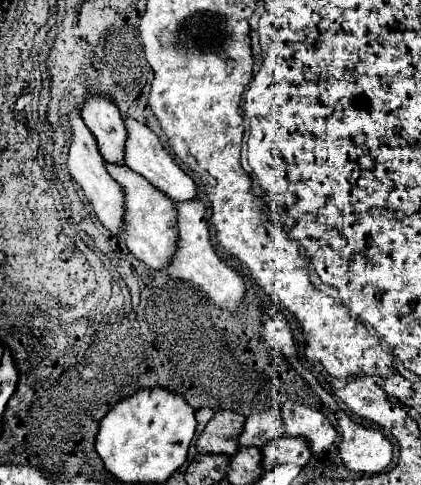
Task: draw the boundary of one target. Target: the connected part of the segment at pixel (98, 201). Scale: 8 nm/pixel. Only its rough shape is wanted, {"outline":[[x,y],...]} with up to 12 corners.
{"outline":[[80,112],[72,132],[67,167],[98,220],[120,234],[124,192],[104,170]]}

